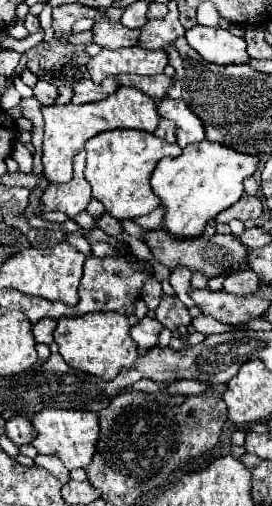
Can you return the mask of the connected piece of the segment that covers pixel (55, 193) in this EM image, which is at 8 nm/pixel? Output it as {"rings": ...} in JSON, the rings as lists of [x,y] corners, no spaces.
{"rings":[[[80,150],[74,156],[73,180],[67,184],[51,182],[41,196],[45,210],[61,210],[67,216],[75,216],[77,212],[85,210],[91,200],[91,186],[84,177],[86,151]]]}

